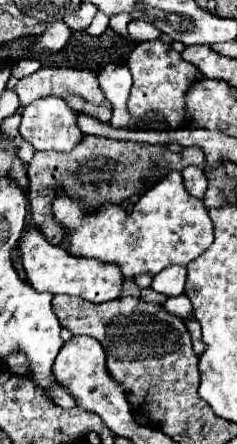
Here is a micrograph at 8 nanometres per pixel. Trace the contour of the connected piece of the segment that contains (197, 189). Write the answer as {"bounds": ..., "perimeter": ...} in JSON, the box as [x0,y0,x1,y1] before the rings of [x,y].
{"bounds":[182,166,206,198],"perimeter":[[[188,166],[182,170],[182,178],[184,178],[184,186],[186,190],[194,196],[194,198],[204,198],[206,192],[206,176],[198,166]]]}

